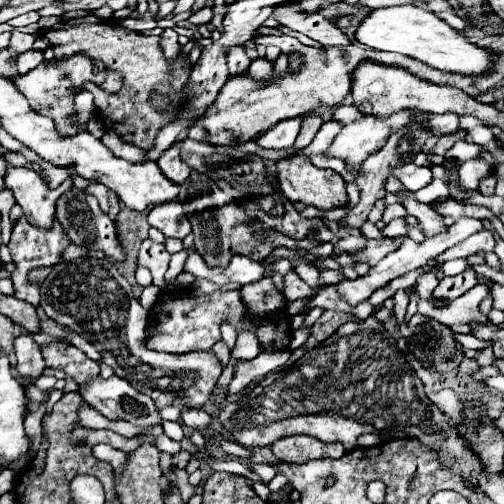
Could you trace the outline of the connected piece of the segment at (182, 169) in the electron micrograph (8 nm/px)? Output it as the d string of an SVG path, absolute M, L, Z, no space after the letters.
M179 144L171 150L167 150L161 158L159 158L159 168L161 172L175 184L183 184L183 180L189 176L191 168L187 168L187 164L183 164L183 160L179 160Z

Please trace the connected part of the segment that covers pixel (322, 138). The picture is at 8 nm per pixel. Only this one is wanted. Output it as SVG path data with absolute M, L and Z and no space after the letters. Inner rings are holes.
M335 120L325 122L325 124L319 128L315 140L313 140L305 150L301 150L301 154L321 154L321 152L325 152L325 150L329 148L329 144L333 142L333 138L335 138L339 132L341 132L341 124L337 124Z

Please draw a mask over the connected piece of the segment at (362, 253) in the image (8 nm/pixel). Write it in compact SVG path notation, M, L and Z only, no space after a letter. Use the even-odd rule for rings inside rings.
M393 238L393 240L367 240L367 244L359 252L351 254L351 258L353 258L353 262L363 262L363 264L375 266L381 260L381 256L387 256L389 250L395 250L397 244L401 244L401 240L403 238Z

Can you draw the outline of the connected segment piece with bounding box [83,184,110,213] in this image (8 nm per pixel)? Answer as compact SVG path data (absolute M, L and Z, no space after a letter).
M92 184L84 188L83 191L97 197L100 208L103 212L108 213L110 206L107 196L108 188L106 186L103 186L102 184Z

